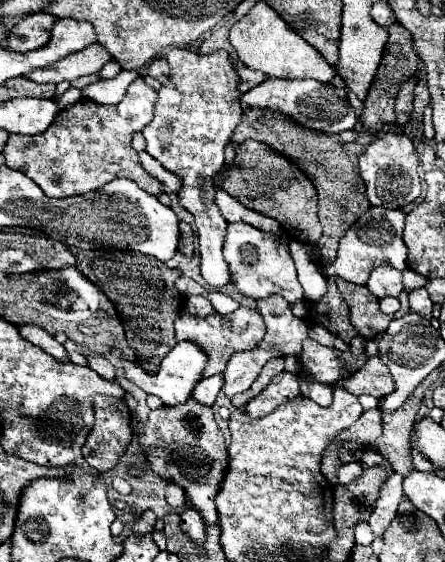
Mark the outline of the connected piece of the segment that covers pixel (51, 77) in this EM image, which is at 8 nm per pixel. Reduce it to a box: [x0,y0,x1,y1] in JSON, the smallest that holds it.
[27,43,111,83]

